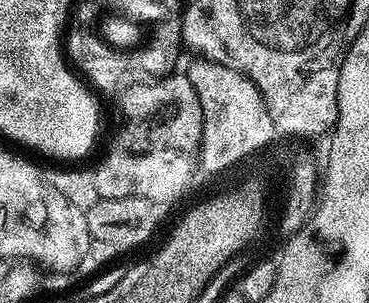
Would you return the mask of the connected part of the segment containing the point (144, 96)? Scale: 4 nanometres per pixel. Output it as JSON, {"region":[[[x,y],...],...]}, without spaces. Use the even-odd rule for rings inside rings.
{"region":[[[169,74],[149,86],[132,86],[118,98],[124,125],[112,140],[108,153],[100,165],[95,165],[95,189],[101,200],[106,198],[146,198],[155,204],[167,206],[188,188],[192,175],[198,172],[200,139],[202,138],[202,106],[198,94],[187,75]]]}

